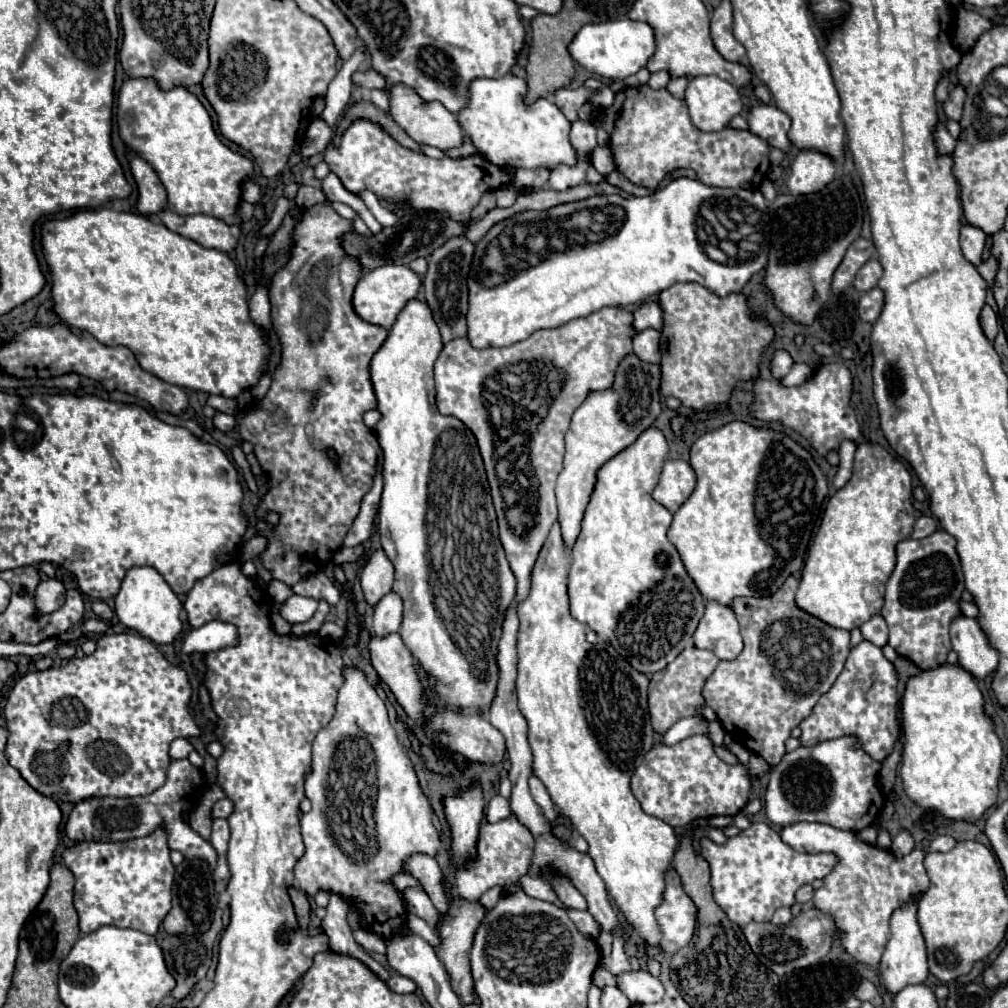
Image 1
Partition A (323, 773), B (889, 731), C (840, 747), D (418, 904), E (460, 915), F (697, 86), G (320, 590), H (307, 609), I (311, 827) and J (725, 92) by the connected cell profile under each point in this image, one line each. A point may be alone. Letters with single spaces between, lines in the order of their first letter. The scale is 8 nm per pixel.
A I
B
C
D
E
F J
G
H

